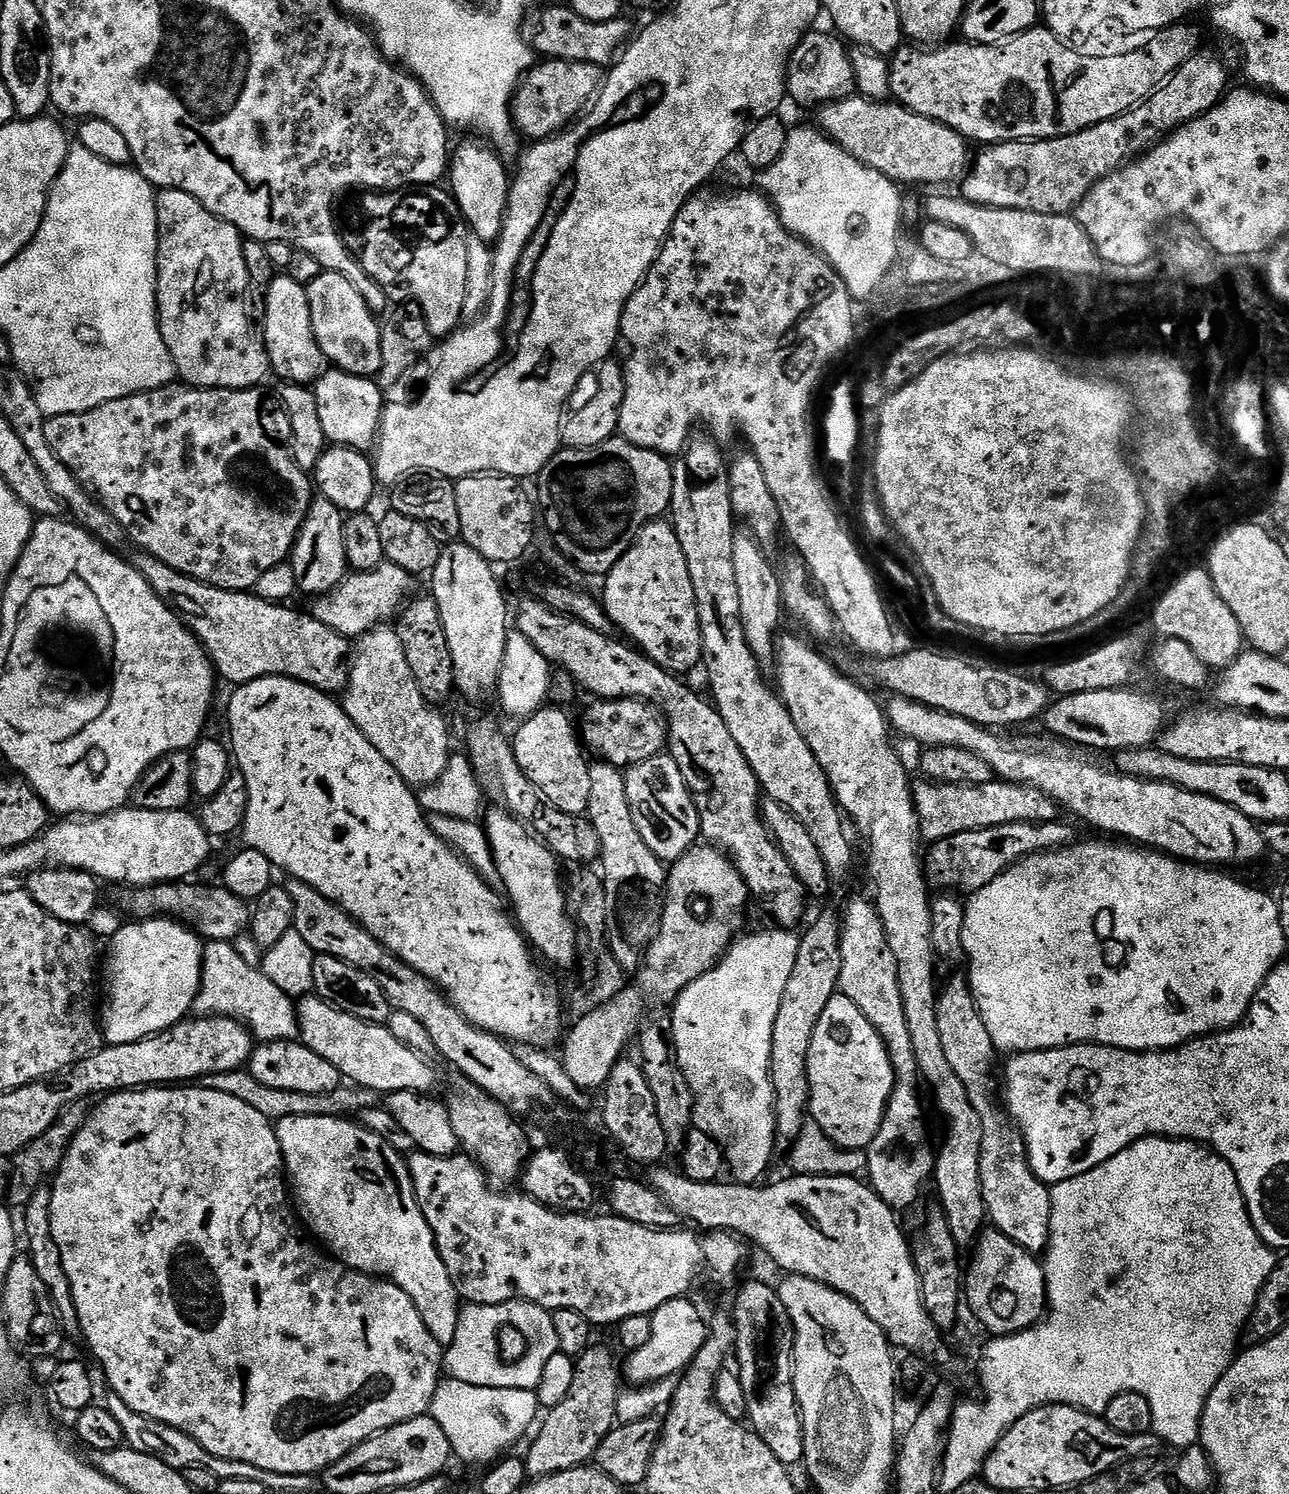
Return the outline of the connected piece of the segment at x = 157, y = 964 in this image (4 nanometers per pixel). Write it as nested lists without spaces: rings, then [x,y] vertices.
[[[153,918],[150,920],[141,920],[139,922],[128,922],[114,938],[107,941],[106,948],[108,953],[102,956],[102,988],[104,984],[104,996],[108,1001],[102,1004],[102,1031],[104,1039],[108,1044],[133,1044],[139,1040],[144,1040],[147,1036],[157,1036],[159,1032],[164,1032],[168,1028],[173,1028],[179,1024],[192,1012],[192,1003],[196,1000],[196,995],[200,989],[200,979],[202,978],[202,962],[204,961],[205,941],[197,936],[195,932],[186,924],[180,923],[175,918]]]

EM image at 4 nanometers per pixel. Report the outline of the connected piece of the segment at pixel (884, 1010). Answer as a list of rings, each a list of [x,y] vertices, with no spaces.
[[[871,899],[868,900],[852,900],[845,906],[844,912],[842,911],[842,919],[840,922],[840,949],[842,950],[842,974],[840,975],[840,986],[838,989],[839,995],[850,998],[850,1002],[854,1002],[854,1006],[858,1006],[858,1010],[862,1010],[862,1014],[866,1014],[866,1022],[870,1022],[870,1026],[874,1026],[874,1030],[882,1038],[882,1042],[886,1046],[888,1051],[888,1057],[890,1062],[894,1066],[896,1071],[896,1085],[890,1098],[888,1099],[888,1106],[884,1111],[884,1117],[882,1118],[882,1126],[878,1130],[878,1134],[874,1134],[874,1142],[870,1142],[867,1146],[869,1164],[866,1171],[867,1183],[876,1191],[882,1198],[882,1202],[886,1202],[897,1213],[903,1214],[907,1208],[912,1208],[920,1200],[920,1195],[924,1192],[924,1187],[929,1183],[933,1183],[938,1167],[938,1144],[934,1139],[934,1124],[928,1121],[928,1108],[930,1112],[930,1104],[927,1099],[924,1100],[920,1097],[920,1088],[922,1089],[922,1077],[920,1074],[920,1067],[918,1066],[918,1058],[916,1057],[916,1047],[913,1040],[910,1039],[910,1026],[908,1025],[908,1015],[906,1010],[902,1006],[902,990],[900,989],[900,967],[898,962],[894,962],[894,950],[892,945],[886,942],[886,934],[884,933],[884,918],[881,913],[876,911],[876,905]]]

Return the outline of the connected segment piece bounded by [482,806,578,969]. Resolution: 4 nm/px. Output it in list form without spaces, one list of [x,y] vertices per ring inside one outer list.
[[[499,806],[487,809],[482,827],[492,847],[496,876],[508,891],[507,899],[510,901],[514,919],[529,945],[539,955],[541,952],[550,963],[557,964],[560,968],[575,969],[578,964],[578,956],[576,960],[578,929],[570,915],[566,884],[562,876],[560,880],[561,865],[558,863],[558,857],[540,841],[539,836],[533,836],[521,820],[511,816],[507,810]]]

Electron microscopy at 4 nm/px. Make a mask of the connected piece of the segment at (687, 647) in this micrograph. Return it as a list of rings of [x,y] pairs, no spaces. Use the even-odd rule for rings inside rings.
[[[667,519],[654,520],[640,529],[640,536],[632,544],[632,548],[626,550],[622,558],[618,558],[614,570],[610,570],[607,576],[603,577],[602,584],[602,603],[615,631],[627,637],[644,655],[673,674],[685,674],[684,672],[690,671],[695,664],[697,667],[701,663],[704,647],[698,622],[698,606],[694,598],[694,582],[690,582],[690,566],[686,566],[682,542],[678,542],[678,534]]]

